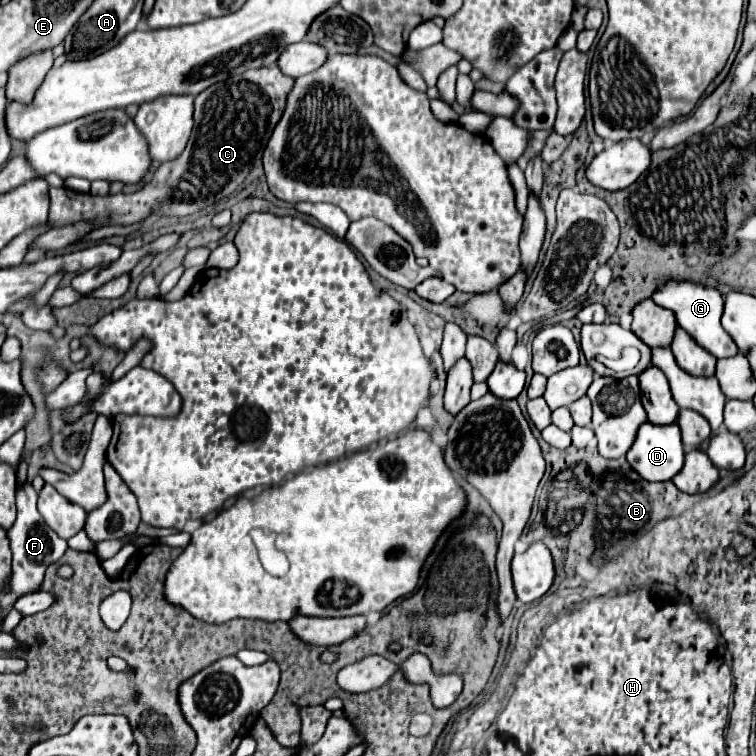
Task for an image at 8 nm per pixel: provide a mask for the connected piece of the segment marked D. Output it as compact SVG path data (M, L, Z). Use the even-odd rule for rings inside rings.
M645 422L637 442L633 442L633 448L627 452L627 462L649 482L671 480L683 468L679 426L655 426Z

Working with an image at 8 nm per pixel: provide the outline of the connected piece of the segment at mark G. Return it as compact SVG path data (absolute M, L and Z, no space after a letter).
M667 282L653 294L653 300L667 308L673 310L677 316L677 324L697 340L701 348L705 348L709 354L713 354L717 360L721 358L731 358L737 354L737 346L729 338L729 334L721 326L721 314L723 314L723 298L715 288L707 288L701 284L691 284L691 282Z

